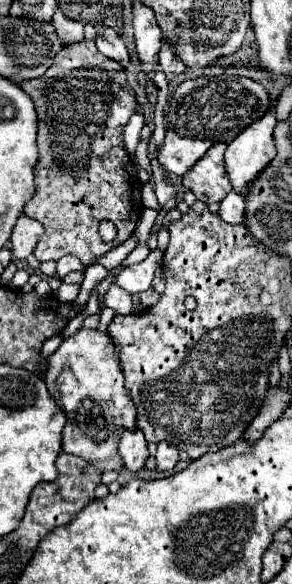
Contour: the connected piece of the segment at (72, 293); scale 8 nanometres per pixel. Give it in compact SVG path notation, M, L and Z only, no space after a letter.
M60 283L60 287L56 291L52 291L52 295L62 301L62 303L68 303L68 301L74 301L80 293L80 287L82 285L66 285L66 283Z

